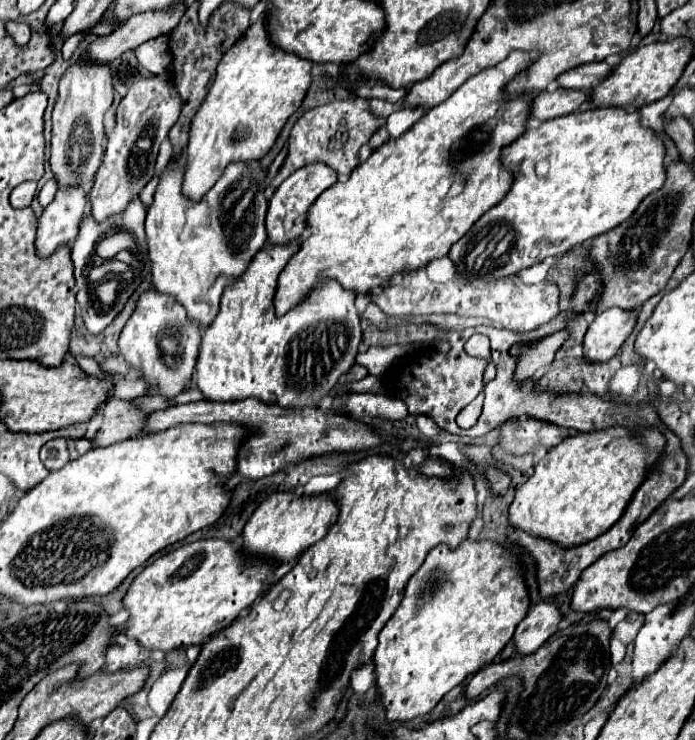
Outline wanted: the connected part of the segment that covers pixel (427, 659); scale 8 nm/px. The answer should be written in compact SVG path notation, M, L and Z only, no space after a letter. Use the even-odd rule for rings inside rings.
M465 541L455 551L437 545L421 569L409 579L405 595L389 623L379 633L379 645L373 655L375 685L389 723L403 723L429 713L441 697L463 683L467 675L477 673L503 651L517 623L527 615L529 595L523 583L517 557L493 541Z

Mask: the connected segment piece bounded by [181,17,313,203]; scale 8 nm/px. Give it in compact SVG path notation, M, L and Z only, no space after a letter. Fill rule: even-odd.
M263 17L245 31L217 65L213 85L189 129L181 185L189 201L201 201L231 163L261 161L269 153L283 125L299 109L311 85L311 67L311 61L271 45Z

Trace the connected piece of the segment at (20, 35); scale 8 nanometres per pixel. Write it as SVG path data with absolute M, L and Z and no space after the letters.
M7 23L7 31L17 47L25 47L31 39L31 27L25 23Z

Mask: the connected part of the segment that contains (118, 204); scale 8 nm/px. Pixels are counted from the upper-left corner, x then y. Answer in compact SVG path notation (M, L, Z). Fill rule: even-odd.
M155 75L151 79L137 81L129 89L129 93L121 99L115 115L117 125L113 129L113 135L109 137L103 163L95 175L95 183L89 197L91 215L97 223L103 223L113 215L123 215L127 205L151 181L159 145L163 143L173 123L177 121L179 111L181 111L181 99L177 99L177 93L173 91L169 77L165 75Z

